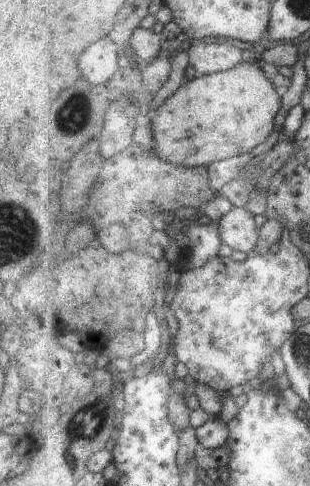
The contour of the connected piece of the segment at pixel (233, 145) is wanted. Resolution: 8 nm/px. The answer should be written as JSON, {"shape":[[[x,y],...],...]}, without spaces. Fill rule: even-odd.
{"shape":[[[247,62],[231,71],[187,83],[171,99],[166,99],[157,111],[152,111],[155,119],[151,155],[174,165],[201,167],[249,153],[261,143],[265,145],[271,137],[275,117],[283,105],[282,93],[281,88],[263,75],[262,68]]]}

